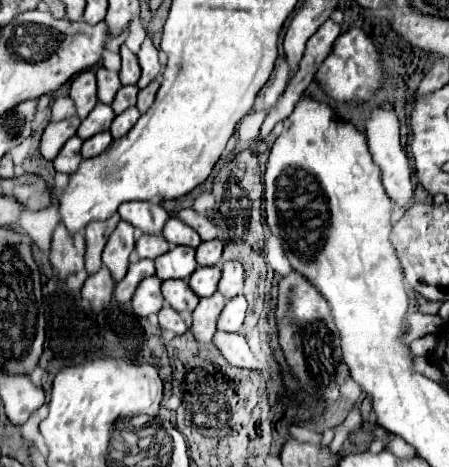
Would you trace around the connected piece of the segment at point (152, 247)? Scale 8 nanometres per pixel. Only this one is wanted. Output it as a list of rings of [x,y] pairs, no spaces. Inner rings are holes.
[[[144,234],[136,240],[136,254],[140,258],[158,258],[162,254],[166,254],[170,250],[168,242],[162,238],[162,236],[156,236],[156,234]]]

